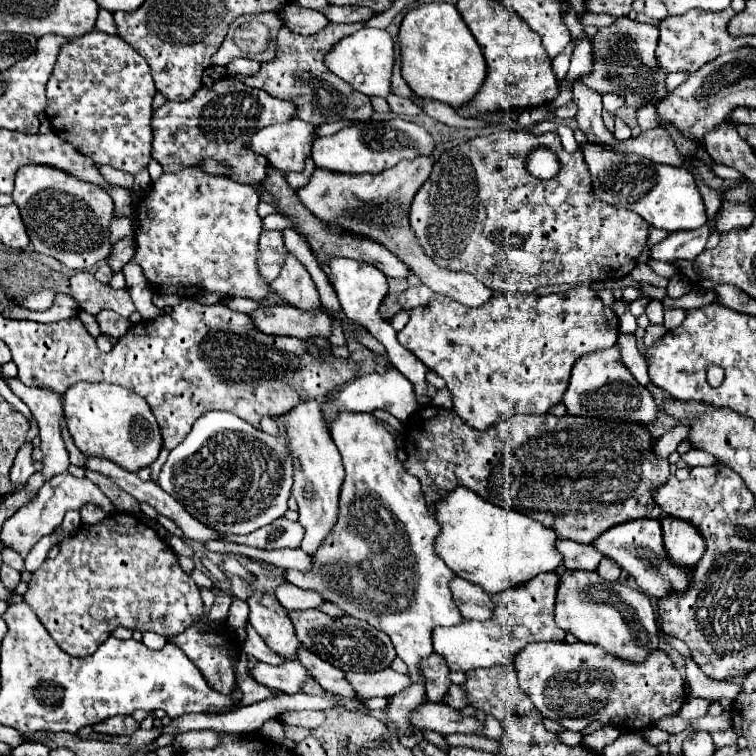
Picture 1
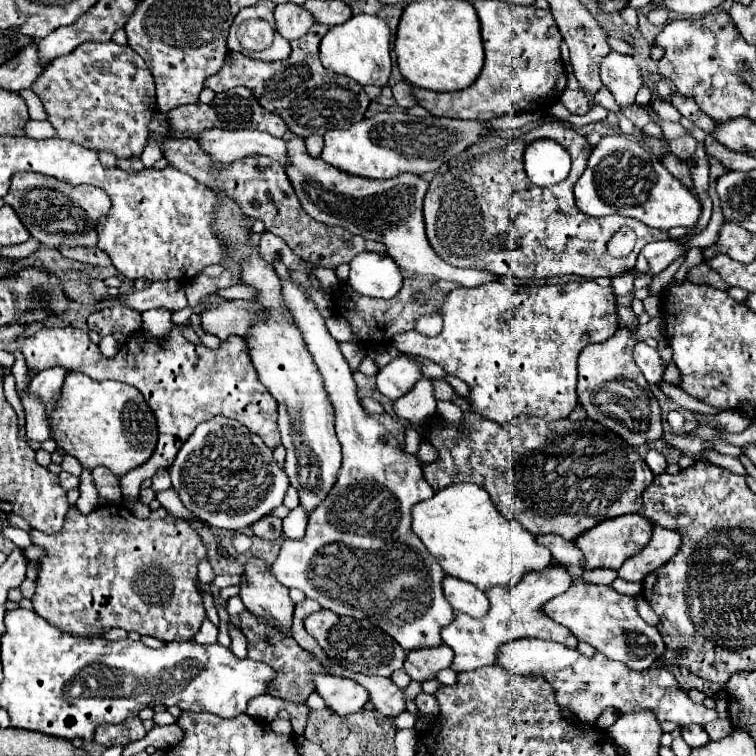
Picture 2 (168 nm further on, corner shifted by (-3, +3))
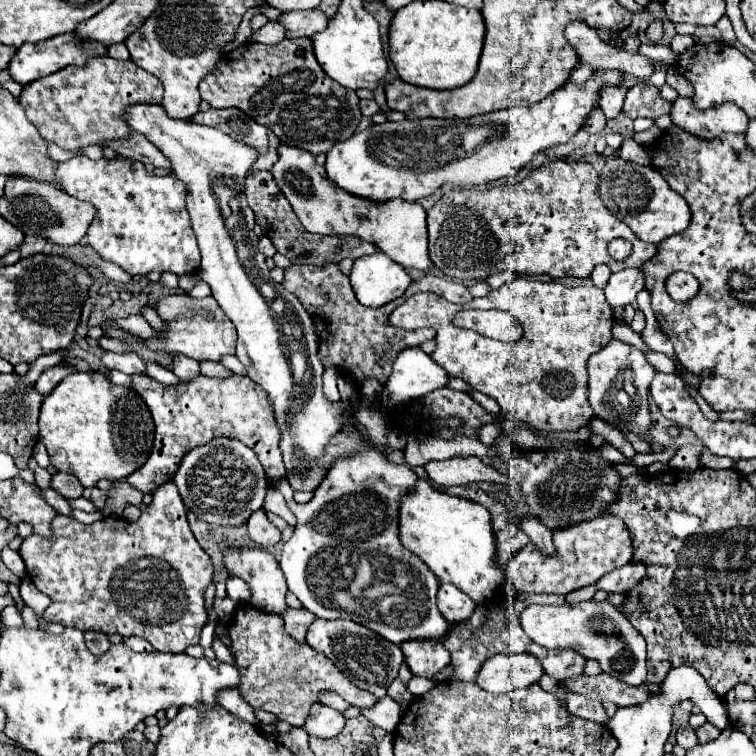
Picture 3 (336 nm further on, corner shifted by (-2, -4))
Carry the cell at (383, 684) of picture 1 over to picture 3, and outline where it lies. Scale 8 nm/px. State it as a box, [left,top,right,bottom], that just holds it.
[303,702,345,738]

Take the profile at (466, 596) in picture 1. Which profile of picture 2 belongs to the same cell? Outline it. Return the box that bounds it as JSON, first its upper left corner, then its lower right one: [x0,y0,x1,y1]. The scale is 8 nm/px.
[442,577,488,617]

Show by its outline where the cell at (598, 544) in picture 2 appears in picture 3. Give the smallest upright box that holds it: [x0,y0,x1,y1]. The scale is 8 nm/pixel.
[507,516,633,594]

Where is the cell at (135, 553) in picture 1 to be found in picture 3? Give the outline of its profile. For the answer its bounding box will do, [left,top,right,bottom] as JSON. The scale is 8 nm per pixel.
[19,482,213,652]

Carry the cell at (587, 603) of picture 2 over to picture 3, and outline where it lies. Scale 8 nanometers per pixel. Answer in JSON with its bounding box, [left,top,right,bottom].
[521,602,647,684]

